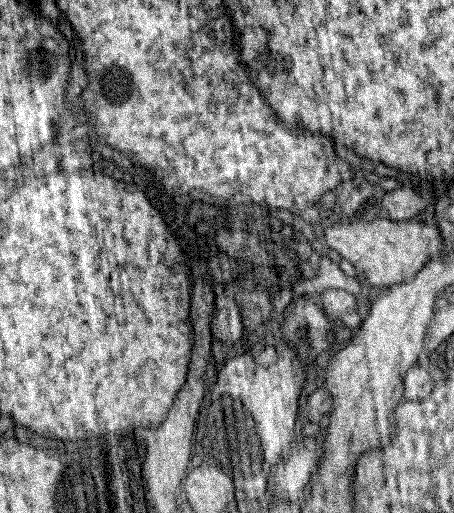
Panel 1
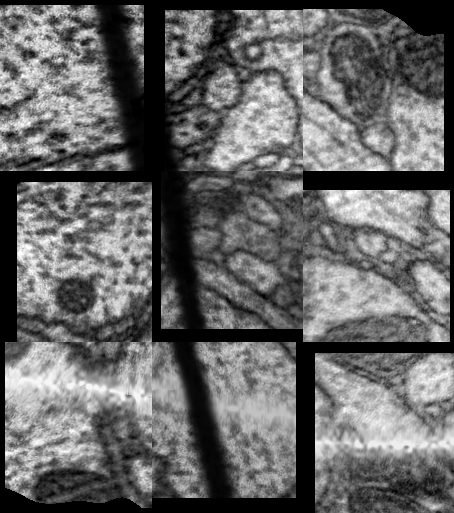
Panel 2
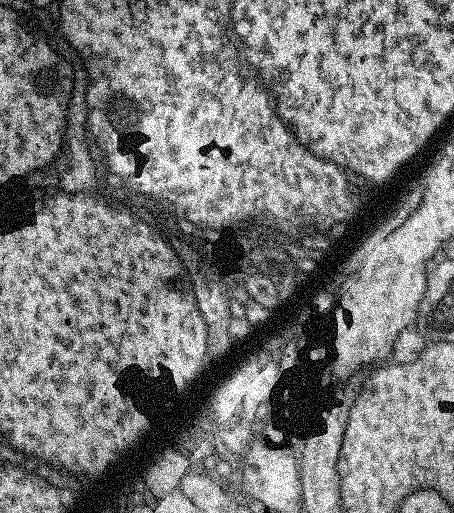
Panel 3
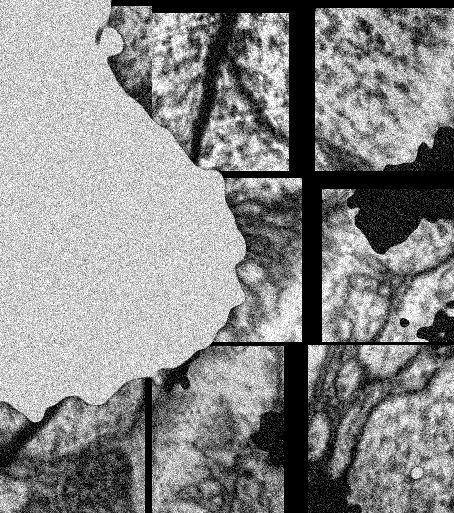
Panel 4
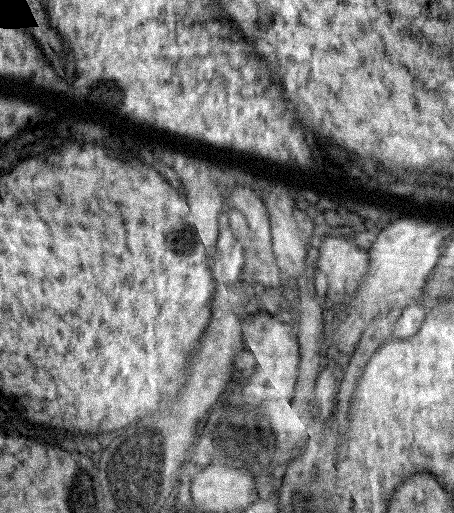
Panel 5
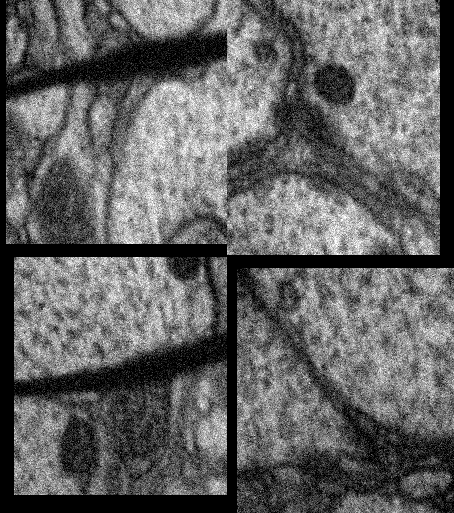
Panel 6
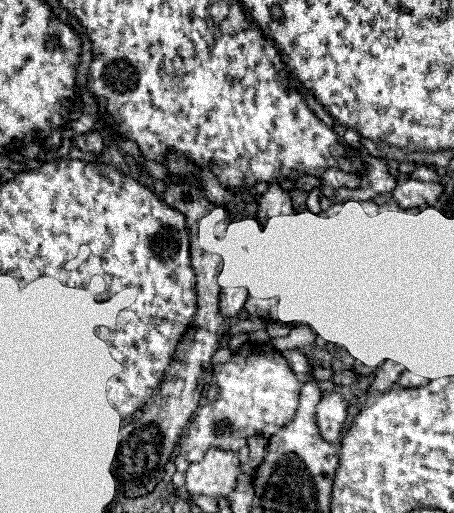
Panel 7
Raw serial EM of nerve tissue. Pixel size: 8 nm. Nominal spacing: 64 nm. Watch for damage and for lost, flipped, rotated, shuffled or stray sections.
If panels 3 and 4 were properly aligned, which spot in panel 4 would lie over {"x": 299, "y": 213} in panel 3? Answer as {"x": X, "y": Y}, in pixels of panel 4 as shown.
{"x": 276, "y": 193}

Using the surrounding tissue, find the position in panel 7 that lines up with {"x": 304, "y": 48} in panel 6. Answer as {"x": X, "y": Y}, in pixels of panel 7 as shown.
{"x": 90, "y": 45}

